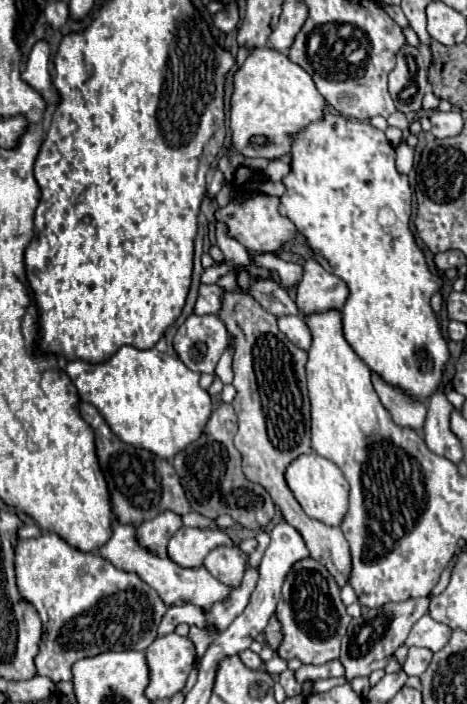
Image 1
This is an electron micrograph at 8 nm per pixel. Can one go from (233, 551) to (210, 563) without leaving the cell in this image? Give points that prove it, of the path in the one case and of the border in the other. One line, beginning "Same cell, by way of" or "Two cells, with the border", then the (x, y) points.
Same cell, by way of (218, 553)

